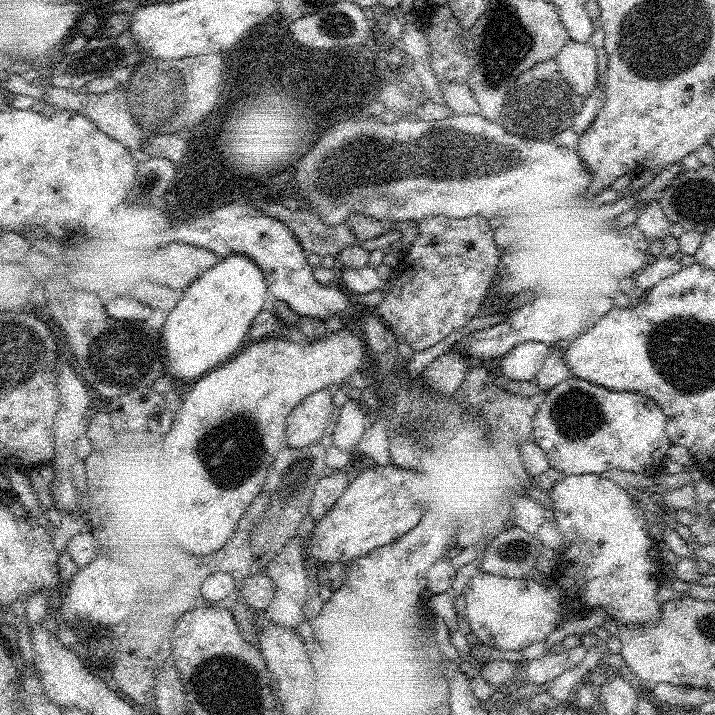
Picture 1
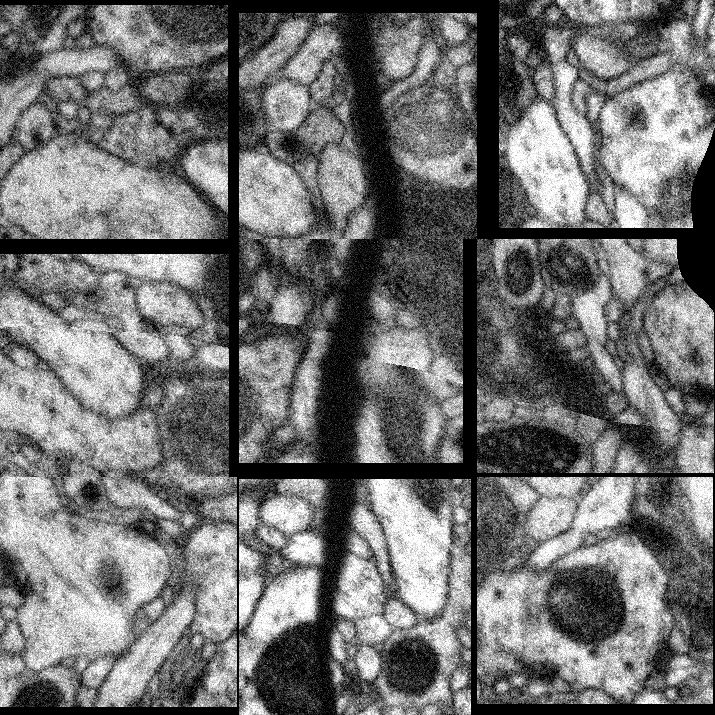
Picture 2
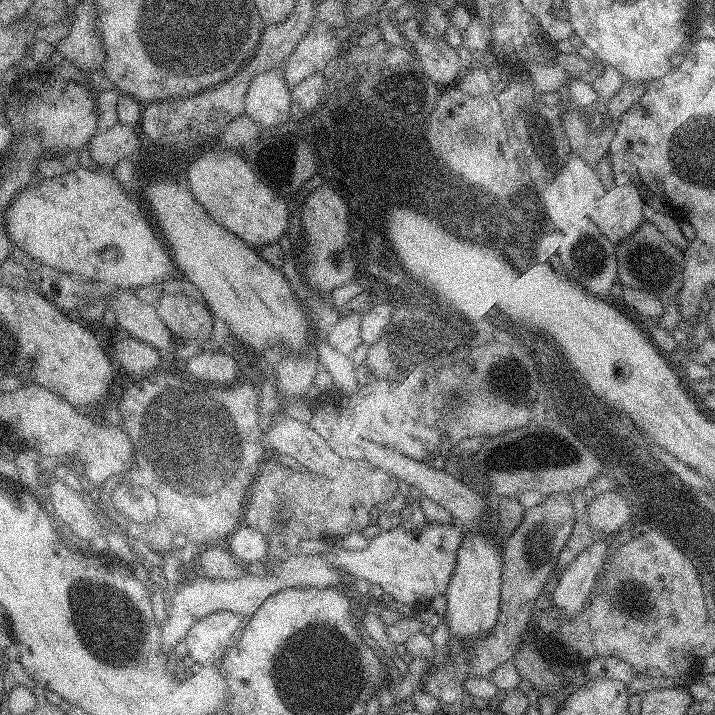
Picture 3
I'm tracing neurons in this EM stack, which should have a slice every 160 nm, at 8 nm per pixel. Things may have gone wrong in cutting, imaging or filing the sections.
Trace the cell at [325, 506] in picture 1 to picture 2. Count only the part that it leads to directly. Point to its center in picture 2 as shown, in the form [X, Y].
[142, 342]

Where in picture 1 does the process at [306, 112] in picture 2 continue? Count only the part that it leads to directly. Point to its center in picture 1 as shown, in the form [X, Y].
[123, 306]

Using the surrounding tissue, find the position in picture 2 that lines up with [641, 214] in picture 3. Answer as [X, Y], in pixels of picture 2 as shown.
[594, 213]

